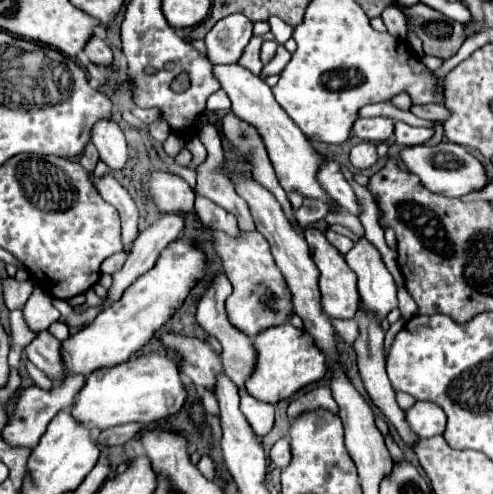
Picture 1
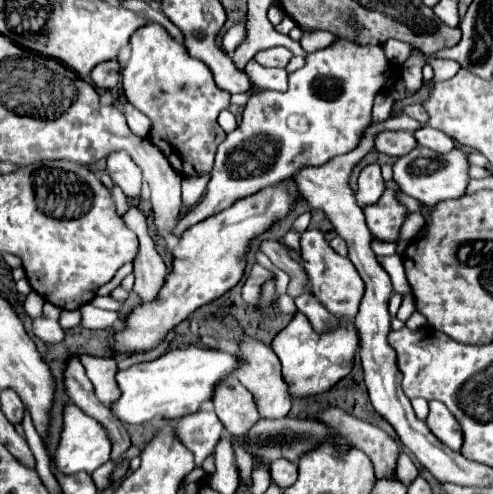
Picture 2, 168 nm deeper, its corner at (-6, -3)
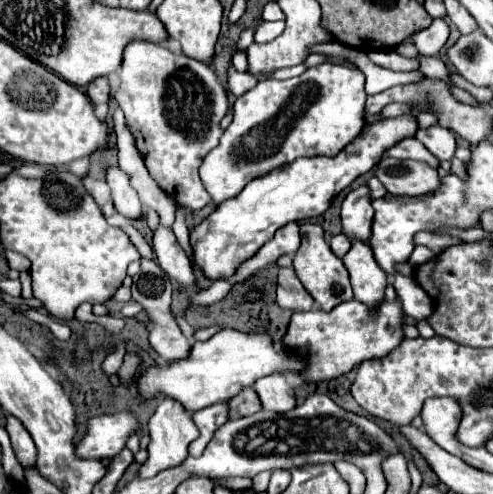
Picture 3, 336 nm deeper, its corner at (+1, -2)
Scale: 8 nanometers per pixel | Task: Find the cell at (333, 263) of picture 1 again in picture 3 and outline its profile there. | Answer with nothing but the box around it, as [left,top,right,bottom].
[293,223,353,311]

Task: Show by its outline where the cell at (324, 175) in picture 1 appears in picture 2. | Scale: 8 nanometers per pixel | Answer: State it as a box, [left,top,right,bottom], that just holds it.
[364,188,410,242]

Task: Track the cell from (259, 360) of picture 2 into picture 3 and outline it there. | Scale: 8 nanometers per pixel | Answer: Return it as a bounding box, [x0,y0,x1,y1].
[253,373,295,413]

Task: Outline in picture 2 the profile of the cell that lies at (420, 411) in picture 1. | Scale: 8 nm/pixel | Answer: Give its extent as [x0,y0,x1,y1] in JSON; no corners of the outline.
[426,400,462,450]

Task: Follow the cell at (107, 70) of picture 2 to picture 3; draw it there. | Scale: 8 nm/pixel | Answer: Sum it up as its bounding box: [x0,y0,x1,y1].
[87,77,111,105]

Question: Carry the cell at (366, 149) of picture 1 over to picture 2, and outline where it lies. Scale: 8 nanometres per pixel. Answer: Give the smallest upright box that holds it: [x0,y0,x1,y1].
[356,164,384,208]

